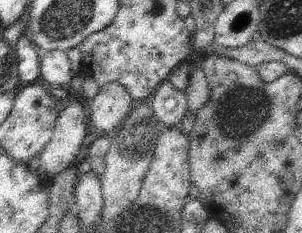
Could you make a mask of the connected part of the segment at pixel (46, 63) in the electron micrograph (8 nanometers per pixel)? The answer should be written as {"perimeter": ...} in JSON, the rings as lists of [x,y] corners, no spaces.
{"perimeter":[[[61,49],[42,52],[39,65],[41,77],[53,88],[60,85],[67,88],[75,75],[71,71],[67,52]]]}

